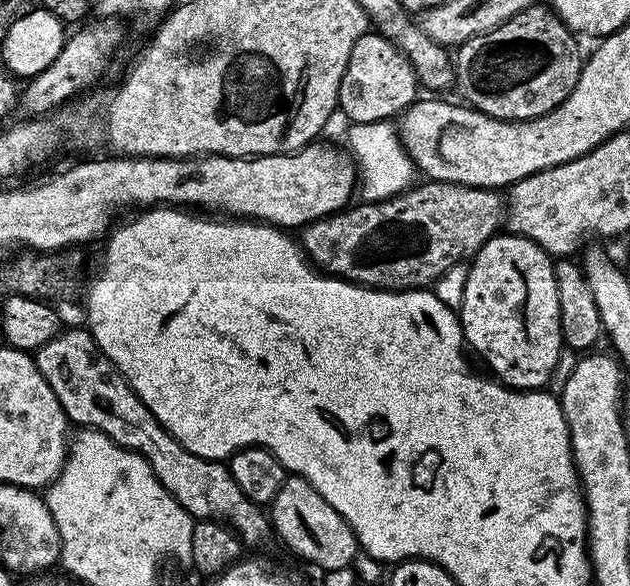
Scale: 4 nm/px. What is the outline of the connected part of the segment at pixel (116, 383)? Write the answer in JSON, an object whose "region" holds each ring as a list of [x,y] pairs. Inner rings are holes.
{"region":[[[62,329],[35,351],[35,361],[70,423],[77,428],[88,427],[103,432],[115,440],[115,444],[143,456],[147,464],[151,464],[151,472],[155,472],[159,484],[175,496],[177,503],[193,519],[212,518],[215,522],[225,523],[246,547],[257,546],[265,537],[270,537],[268,513],[239,492],[239,484],[235,484],[228,465],[187,452],[175,436],[166,432],[147,404],[143,404],[129,387],[129,381],[98,348],[88,329]]]}

